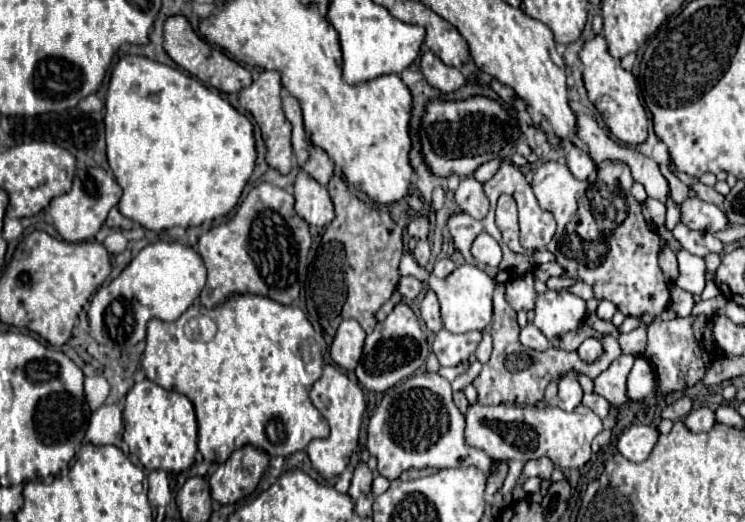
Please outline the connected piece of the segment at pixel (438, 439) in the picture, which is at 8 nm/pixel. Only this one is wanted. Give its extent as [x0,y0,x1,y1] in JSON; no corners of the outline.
[368,373,496,481]

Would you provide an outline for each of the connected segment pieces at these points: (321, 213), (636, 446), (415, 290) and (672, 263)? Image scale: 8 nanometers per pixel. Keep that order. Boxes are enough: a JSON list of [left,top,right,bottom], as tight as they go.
[[294,169,334,227],[618,425,658,463],[396,277,422,299],[660,247,680,283]]

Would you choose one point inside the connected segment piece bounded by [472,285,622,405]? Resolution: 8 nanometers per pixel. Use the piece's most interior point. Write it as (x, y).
(514, 374)

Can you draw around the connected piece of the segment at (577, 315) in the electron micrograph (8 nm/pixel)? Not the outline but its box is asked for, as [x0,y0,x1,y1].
[534,291,586,341]

